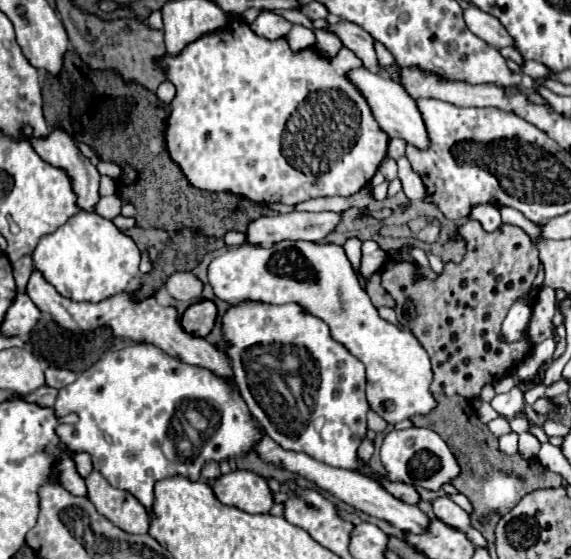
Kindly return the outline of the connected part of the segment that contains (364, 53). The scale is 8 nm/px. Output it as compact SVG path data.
M322 19L312 21L312 25L314 25L316 29L334 31L334 33L342 39L344 47L352 49L352 51L362 59L362 63L364 63L364 67L366 67L368 71L380 73L380 61L378 61L378 55L376 55L376 49L374 49L374 37L372 37L368 31L360 29L360 25L352 25L352 23L348 23L348 21L342 21L342 23L338 23L338 25L328 25L328 23L322 21Z

